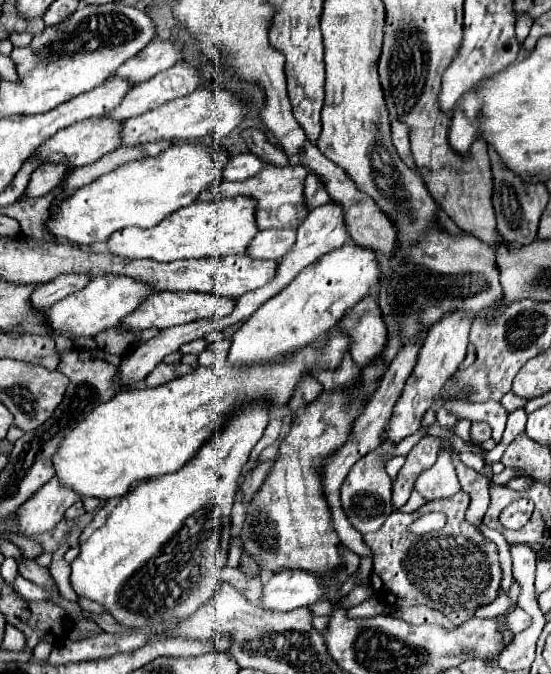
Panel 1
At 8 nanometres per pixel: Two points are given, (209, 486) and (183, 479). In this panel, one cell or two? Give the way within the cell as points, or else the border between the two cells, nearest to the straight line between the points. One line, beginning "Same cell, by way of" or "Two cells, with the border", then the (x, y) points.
Same cell, by way of (196, 487)

